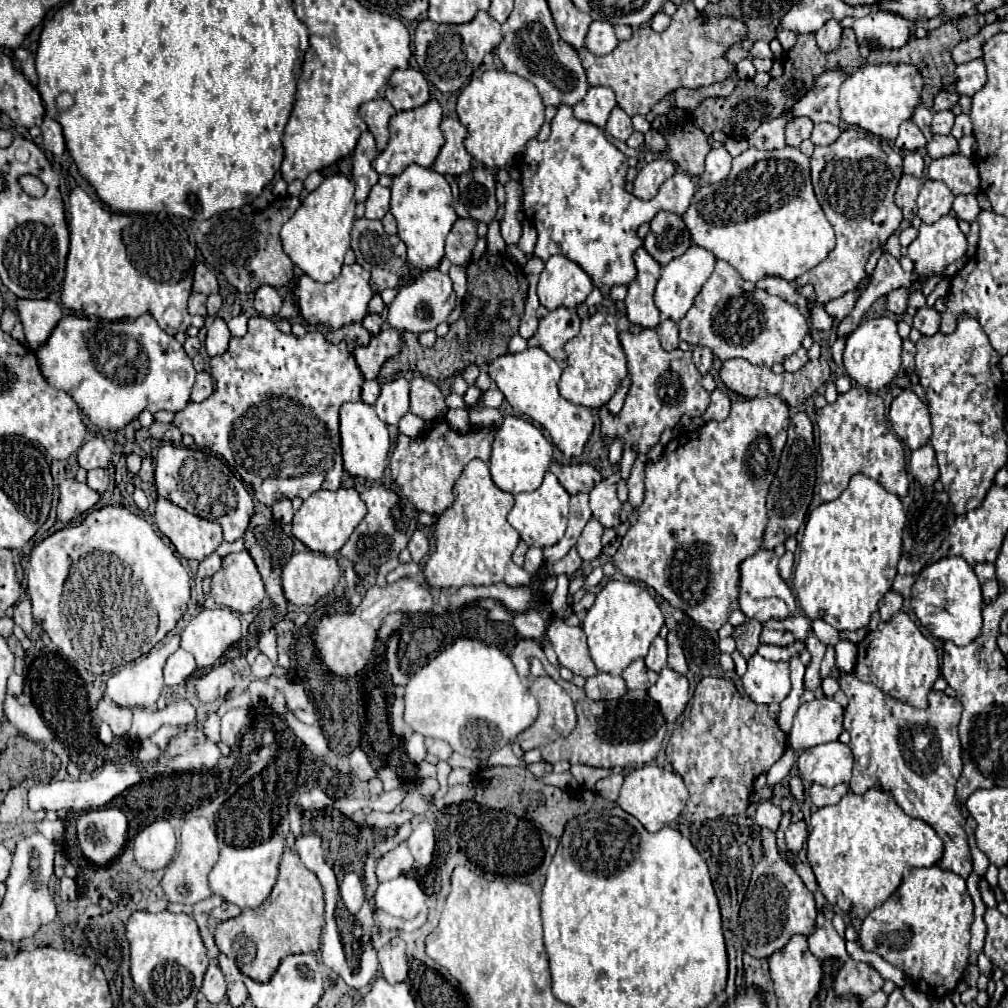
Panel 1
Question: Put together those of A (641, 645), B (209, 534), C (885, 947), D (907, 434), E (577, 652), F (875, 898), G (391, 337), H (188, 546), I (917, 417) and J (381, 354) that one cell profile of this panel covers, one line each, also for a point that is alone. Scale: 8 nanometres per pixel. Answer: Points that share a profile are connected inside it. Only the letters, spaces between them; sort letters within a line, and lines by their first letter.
A
B H
C
D I
E
F
G J

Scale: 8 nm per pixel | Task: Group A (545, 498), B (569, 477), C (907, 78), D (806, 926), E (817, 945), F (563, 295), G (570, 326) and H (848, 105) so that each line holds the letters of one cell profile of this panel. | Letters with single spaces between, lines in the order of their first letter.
A
B
C H
D
E
F
G

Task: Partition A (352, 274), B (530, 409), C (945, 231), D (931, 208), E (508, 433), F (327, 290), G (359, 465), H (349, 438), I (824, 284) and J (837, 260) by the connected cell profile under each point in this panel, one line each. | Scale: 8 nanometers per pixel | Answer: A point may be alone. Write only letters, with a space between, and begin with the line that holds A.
A F
B
C
D
E
G H
I J

